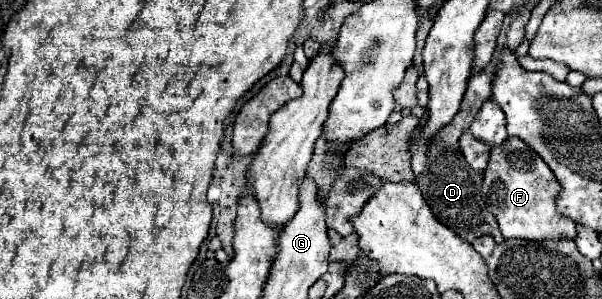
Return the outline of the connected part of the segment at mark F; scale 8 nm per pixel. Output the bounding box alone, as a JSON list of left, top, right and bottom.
[483,136,575,242]

